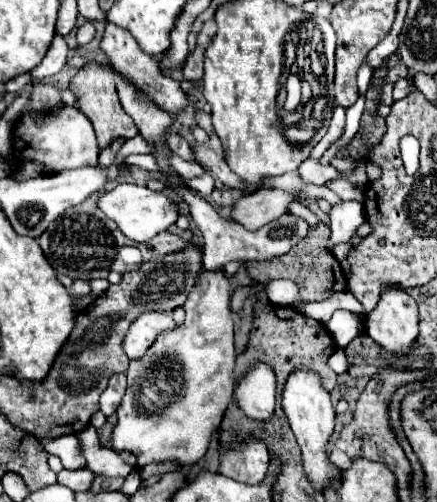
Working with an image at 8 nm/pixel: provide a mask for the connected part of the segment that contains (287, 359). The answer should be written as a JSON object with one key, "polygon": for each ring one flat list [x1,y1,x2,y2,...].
{"polygon":[[256,301,254,305,254,321,252,321,252,333,248,347,242,355,236,359,238,377,242,375,242,365,252,363,254,359,266,361,266,363,308,363,310,369,318,371,322,375,324,387,330,391,330,387,336,387,336,373,326,367,328,357,334,353,336,345,332,341,332,335,326,331,326,327,302,313,298,313,292,307,278,307,278,305,264,305]]}

